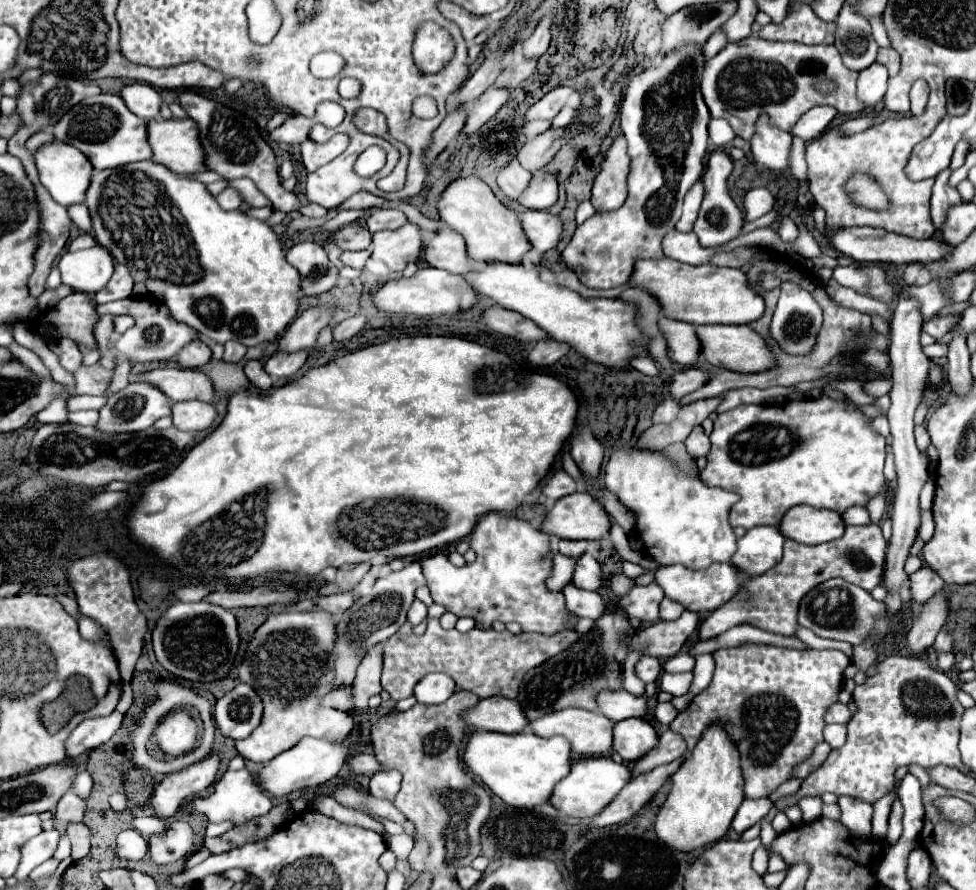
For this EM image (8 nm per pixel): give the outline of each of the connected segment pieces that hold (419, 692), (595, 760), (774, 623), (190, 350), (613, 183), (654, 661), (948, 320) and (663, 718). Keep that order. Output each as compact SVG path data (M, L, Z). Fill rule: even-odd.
M431 673L415 685L415 697L419 703L443 703L455 693L455 681L445 673Z
M585 757L575 763L571 775L561 779L553 791L551 805L575 819L591 819L607 807L615 795L631 781L631 771L623 763L615 763L611 757Z
M849 525L841 539L821 543L821 545L803 545L793 539L787 539L781 563L777 563L767 573L753 577L749 583L745 583L729 603L715 609L699 625L697 635L699 639L711 639L743 623L749 623L753 627L779 633L779 635L795 635L799 627L797 623L799 601L807 591L811 591L819 583L833 577L841 577L847 583L853 583L871 591L881 583L885 547L887 547L887 541L883 539L879 525L865 525L865 527Z
M197 339L195 343L189 343L187 347L183 347L183 351L179 353L177 361L179 361L181 367L195 365L195 369L197 369L197 367L201 367L201 365L211 361L211 349L209 349L209 345L205 345L203 341Z
M619 135L609 147L609 151L605 153L605 159L601 163L601 171L595 177L593 195L591 195L591 203L597 209L597 213L605 213L621 207L627 197L629 159L625 149L627 149L625 137Z
M643 657L637 665L635 665L635 673L643 683L655 683L659 673L661 673L661 661L657 657Z
M933 315L933 317L925 323L923 331L927 331L933 339L939 341L947 331L951 331L951 327L953 327L957 321L959 321L957 315Z
M659 703L657 707L655 707L655 717L657 717L657 721L659 723L665 723L665 725L669 725L675 717L677 717L677 709L671 705L671 703Z

